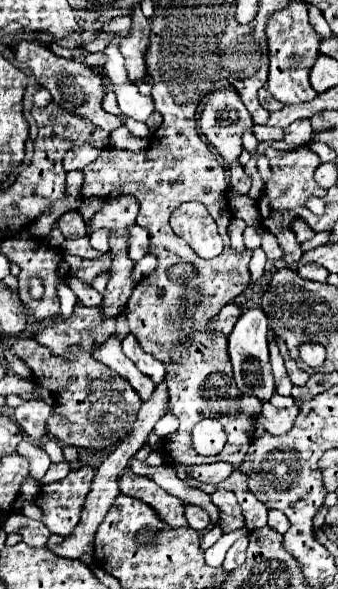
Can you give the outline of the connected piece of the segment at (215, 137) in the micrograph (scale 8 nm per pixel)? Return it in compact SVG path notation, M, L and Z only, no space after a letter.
M224 89L224 91L214 91L214 93L210 93L210 95L206 97L206 105L204 105L202 113L200 113L198 123L200 123L200 131L206 135L208 143L210 143L212 147L216 147L218 155L220 155L228 165L234 163L234 161L238 159L240 151L242 151L242 139L240 139L240 137L242 137L244 129L254 125L252 119L250 119L248 109L244 107L244 103L240 101L240 97L238 97L238 93L236 93L234 89Z

